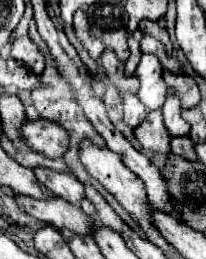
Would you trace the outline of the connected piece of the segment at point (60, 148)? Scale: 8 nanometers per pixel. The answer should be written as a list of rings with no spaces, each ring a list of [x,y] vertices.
[[[34,119],[26,121],[20,127],[20,139],[36,153],[56,159],[64,155],[68,147],[68,133],[58,123],[52,123],[50,119]]]

